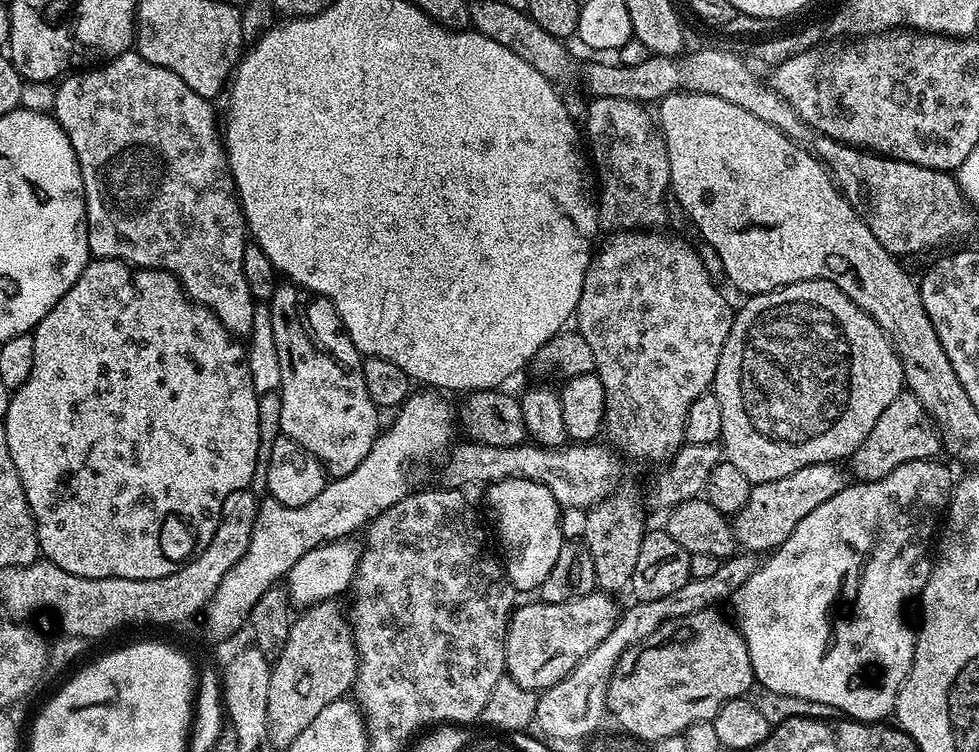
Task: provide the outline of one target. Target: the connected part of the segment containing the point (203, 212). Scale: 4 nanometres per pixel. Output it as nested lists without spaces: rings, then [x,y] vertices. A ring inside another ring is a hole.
[[[135,50],[123,52],[120,56],[99,66],[73,71],[55,85],[55,90],[56,97],[52,112],[56,121],[62,126],[66,138],[70,138],[70,146],[74,146],[74,154],[78,158],[78,166],[82,174],[84,205],[88,219],[89,253],[101,260],[121,260],[133,269],[160,268],[163,272],[169,272],[180,281],[190,299],[206,306],[214,313],[218,322],[226,326],[230,335],[248,338],[254,326],[257,303],[250,294],[250,286],[246,286],[246,274],[242,274],[242,254],[246,243],[244,211],[240,208],[240,199],[236,197],[236,183],[232,181],[232,173],[228,171],[228,154],[222,139],[221,125],[219,123],[216,125],[216,112],[212,109],[213,101],[202,94],[194,94],[194,90],[190,90],[190,86],[186,86],[186,82],[182,82],[178,74],[146,62],[146,58],[142,58]]]

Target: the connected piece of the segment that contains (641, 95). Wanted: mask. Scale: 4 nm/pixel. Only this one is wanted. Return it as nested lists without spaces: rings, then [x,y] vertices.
[[[700,48],[689,56],[684,55],[649,55],[648,60],[642,61],[641,64],[584,64],[580,68],[580,80],[584,83],[585,90],[589,92],[589,97],[592,98],[601,96],[659,102],[671,92],[702,92],[718,98],[726,98],[726,102],[734,102],[734,106],[742,106],[742,110],[750,110],[754,118],[762,118],[762,122],[774,126],[794,143],[807,146],[825,168],[830,166],[830,160],[834,158],[830,150],[835,139],[817,134],[798,116],[790,102],[775,92],[767,79],[759,80],[748,69],[749,61],[744,56],[745,61],[724,48]]]

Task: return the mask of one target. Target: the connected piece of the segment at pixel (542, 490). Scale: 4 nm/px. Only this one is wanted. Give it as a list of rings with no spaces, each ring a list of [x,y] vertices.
[[[511,476],[505,480],[494,480],[487,485],[488,508],[492,511],[492,520],[496,523],[494,536],[500,539],[499,551],[502,553],[504,570],[508,581],[517,593],[535,593],[546,582],[558,558],[558,550],[566,542],[566,536],[560,529],[562,509],[550,490],[533,480],[521,476]]]

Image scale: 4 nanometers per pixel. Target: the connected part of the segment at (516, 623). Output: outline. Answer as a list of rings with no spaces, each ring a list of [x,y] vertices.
[[[593,590],[573,600],[521,603],[508,623],[508,637],[504,643],[506,676],[522,688],[543,690],[570,675],[614,630],[622,612],[612,600],[609,593]]]

